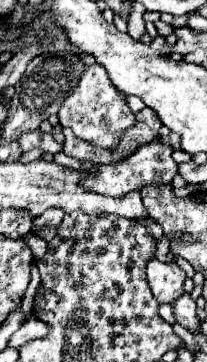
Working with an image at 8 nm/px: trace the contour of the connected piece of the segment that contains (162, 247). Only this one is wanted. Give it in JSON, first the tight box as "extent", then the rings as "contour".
{"extent":[154,237,174,261],"contour":[[[162,237],[160,241],[156,241],[156,253],[154,253],[156,259],[160,261],[174,261],[174,255],[170,253],[170,245],[168,245],[168,239]]]}

